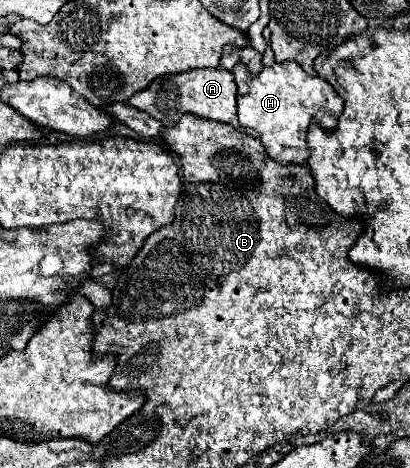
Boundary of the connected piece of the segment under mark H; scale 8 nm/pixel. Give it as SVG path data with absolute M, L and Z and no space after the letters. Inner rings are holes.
M296 62L274 64L270 68L264 68L258 76L252 76L244 64L236 64L232 74L238 86L236 104L240 124L258 132L258 138L266 146L270 156L284 166L306 164L310 156L306 134L312 122L328 132L338 124L344 100L328 82L324 82L320 76L306 74Z

